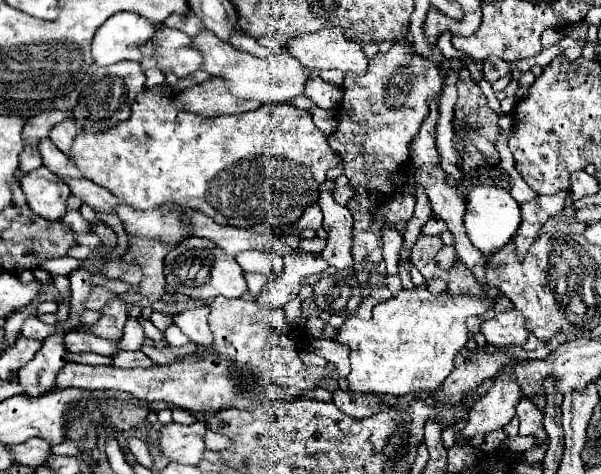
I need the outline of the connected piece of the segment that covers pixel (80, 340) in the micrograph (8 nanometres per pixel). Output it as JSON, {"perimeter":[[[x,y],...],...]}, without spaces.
{"perimeter":[[[69,332],[65,336],[65,348],[81,354],[81,352],[95,352],[95,354],[103,354],[103,356],[111,356],[117,352],[117,342],[115,340],[105,340],[105,338],[97,338],[89,332]]]}

